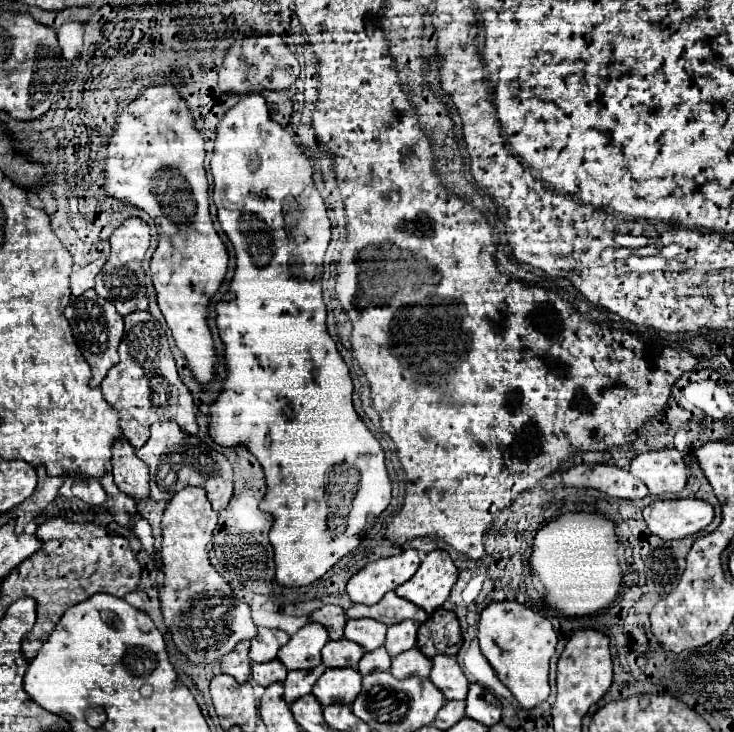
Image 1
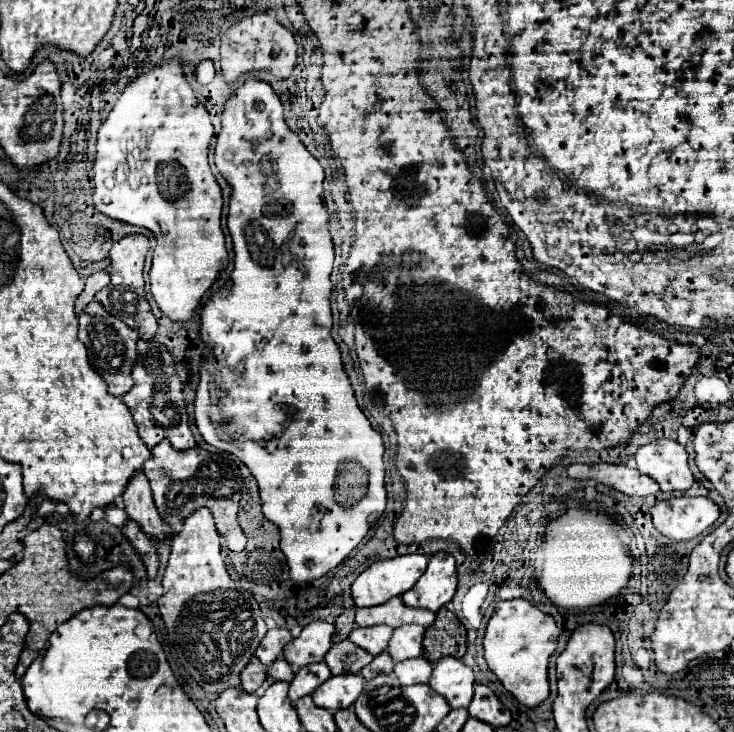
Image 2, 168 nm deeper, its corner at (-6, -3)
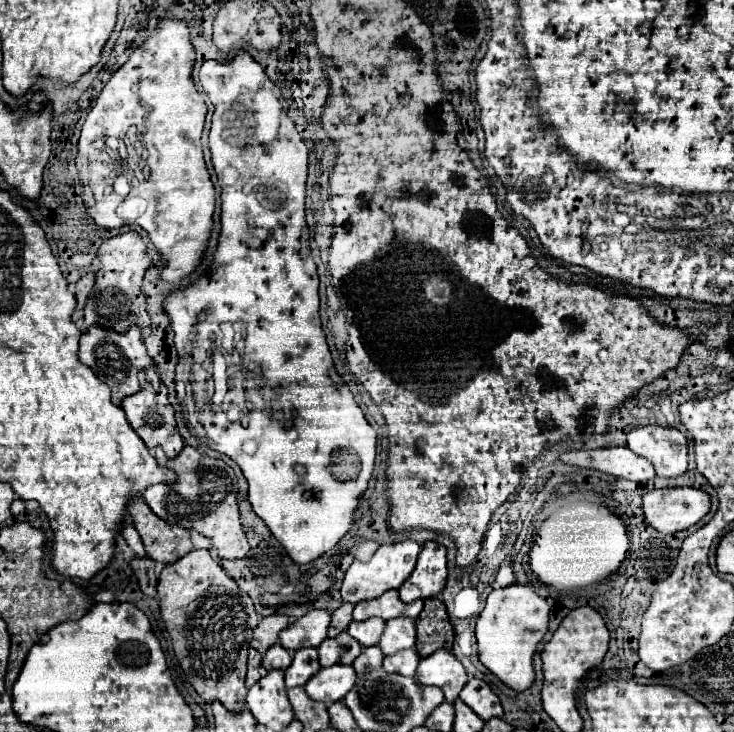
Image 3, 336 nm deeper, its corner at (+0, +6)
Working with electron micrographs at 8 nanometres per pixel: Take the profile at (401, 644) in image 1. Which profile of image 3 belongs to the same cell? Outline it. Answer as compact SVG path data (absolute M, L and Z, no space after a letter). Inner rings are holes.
M392 618L386 622L386 628L380 638L380 650L388 654L396 654L398 650L404 648L414 648L416 644L416 626L412 618Z

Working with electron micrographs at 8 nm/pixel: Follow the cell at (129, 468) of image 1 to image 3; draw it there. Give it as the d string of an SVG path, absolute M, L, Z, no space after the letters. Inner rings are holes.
M134 498L128 506L130 518L134 522L134 528L138 530L144 548L148 556L154 562L160 564L170 564L176 562L178 558L186 556L194 546L190 540L190 530L178 526L178 524L168 524L162 522L142 498Z

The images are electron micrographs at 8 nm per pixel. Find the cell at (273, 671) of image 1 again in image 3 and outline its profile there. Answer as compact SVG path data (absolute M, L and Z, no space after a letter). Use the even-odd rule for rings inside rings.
M274 644L270 646L270 650L264 654L264 660L262 660L262 666L266 670L286 670L292 662L292 654L288 650L284 650L280 644Z

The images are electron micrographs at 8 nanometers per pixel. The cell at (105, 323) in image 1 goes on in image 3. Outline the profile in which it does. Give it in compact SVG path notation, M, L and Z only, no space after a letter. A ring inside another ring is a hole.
M92 326L86 334L82 334L80 338L80 352L78 352L78 360L92 368L92 372L110 386L112 390L112 402L114 406L122 404L122 398L136 394L140 390L140 380L138 380L138 372L144 370L146 372L146 380L154 386L154 390L160 388L160 378L154 370L154 362L146 352L146 346L140 338L140 330L136 326L132 326L126 334L114 334L110 330L102 330L98 326Z

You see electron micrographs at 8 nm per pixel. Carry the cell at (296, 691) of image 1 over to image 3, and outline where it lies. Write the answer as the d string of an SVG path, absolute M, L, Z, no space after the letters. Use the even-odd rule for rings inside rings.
M302 648L294 654L290 668L286 670L286 686L304 686L316 672L320 670L318 650L316 648Z

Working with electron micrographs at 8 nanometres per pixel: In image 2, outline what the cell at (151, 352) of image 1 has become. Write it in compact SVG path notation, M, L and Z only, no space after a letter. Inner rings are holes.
M138 339L136 353L138 353L138 359L132 367L134 385L128 393L122 395L122 399L128 405L128 409L132 411L140 439L146 443L148 449L152 449L162 439L170 439L170 443L182 451L196 447L196 439L188 427L184 385L178 377L176 363L174 363L168 347L154 341L154 339L150 339L150 341Z

